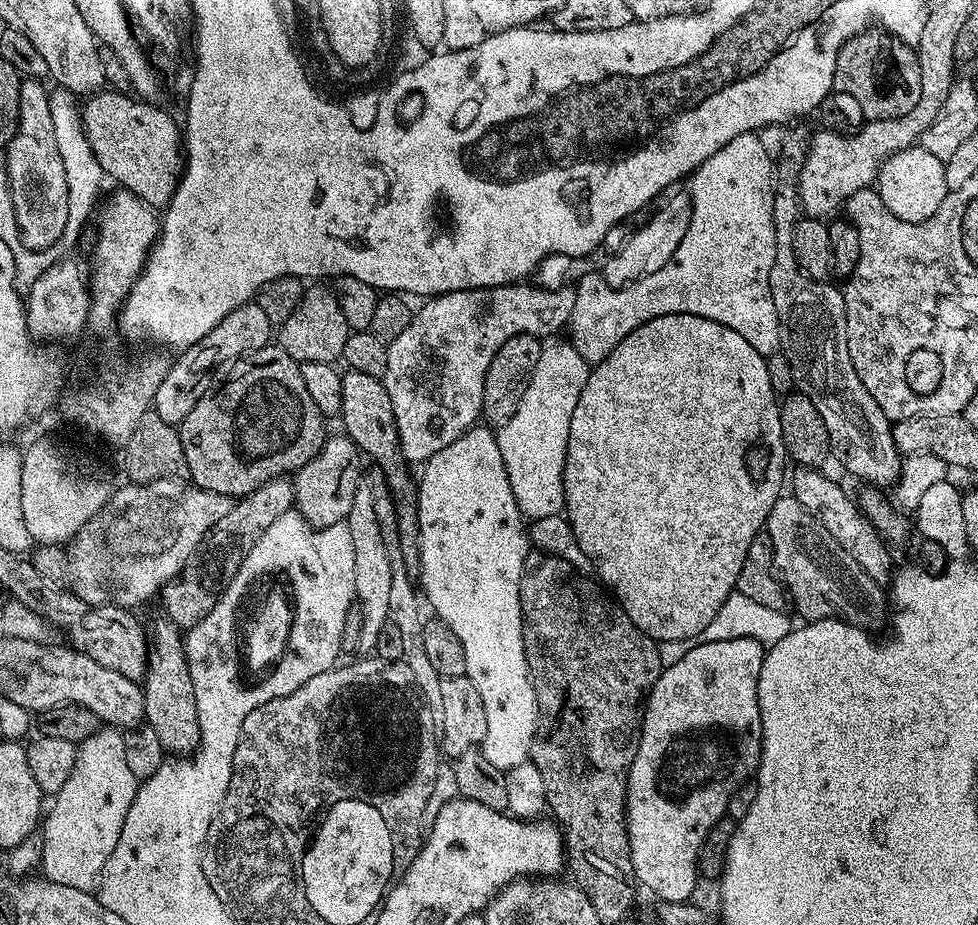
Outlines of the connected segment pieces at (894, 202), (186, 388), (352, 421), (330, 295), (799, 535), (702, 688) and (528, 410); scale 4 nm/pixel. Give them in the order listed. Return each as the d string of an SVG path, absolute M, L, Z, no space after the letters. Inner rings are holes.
M913 146L902 150L884 163L878 177L878 191L882 202L899 220L911 224L920 224L928 220L942 205L943 198L950 191L950 185L944 176L945 161L934 158L924 148Z
M249 302L238 306L238 310L230 310L206 338L194 342L189 348L183 349L180 356L169 368L166 368L162 382L158 382L158 390L152 399L152 408L162 418L162 422L167 424L179 425L194 410L194 405L202 394L207 392L210 387L208 379L212 376L212 371L221 364L227 365L233 360L238 360L248 353L259 348L269 347L270 339L274 336L274 325L270 318L266 318L266 313L262 311L259 302Z
M345 371L340 377L342 382L342 406L338 417L344 423L343 435L348 436L365 457L376 460L375 467L383 472L384 480L392 491L396 502L396 521L402 554L406 562L406 570L410 574L420 571L420 527L416 521L416 490L418 487L414 476L408 473L409 465L400 452L398 430L394 422L394 410L390 406L390 394L386 394L386 386L379 376Z
M320 282L313 284L316 284L313 288L312 285L305 287L302 302L298 302L294 314L290 314L290 318L279 325L278 346L298 362L317 360L332 364L343 357L350 329L342 314L342 306L338 306L335 291L331 287L323 288Z
M781 494L774 502L774 510L770 510L766 531L774 546L772 562L790 597L791 607L800 611L801 621L841 620L865 630L880 628L883 624L885 627L885 589L874 578L870 578L870 574L866 574L866 570L862 570L862 566L858 566L858 562L854 562L854 558L850 558L850 554L846 554L846 550L842 550L838 542L834 542L834 537L812 517L810 510L806 510L802 502L798 502L790 494Z
M730 638L729 640L715 640L714 642L699 642L686 654L686 658L678 658L678 662L667 665L661 671L658 682L652 687L648 702L644 706L644 721L638 742L638 754L634 754L634 762L630 766L628 775L628 837L632 851L632 863L636 865L636 874L641 885L644 884L650 891L656 892L657 901L666 904L682 904L693 899L692 891L698 881L700 852L704 849L706 838L719 820L728 815L730 798L740 785L749 778L755 777L757 768L760 767L762 754L762 718L758 700L758 674L762 670L765 645L750 638Z
M553 334L541 339L538 366L534 366L534 374L526 386L526 394L522 394L522 402L518 402L518 410L514 410L514 418L495 429L498 450L502 450L502 462L506 466L506 478L510 478L510 490L514 490L514 498L521 513L529 521L559 516L564 512L564 467L566 446L570 438L570 418L574 418L574 406L578 406L582 386L586 386L590 371L589 364L584 361L582 354L578 354L571 339L559 340L560 338Z

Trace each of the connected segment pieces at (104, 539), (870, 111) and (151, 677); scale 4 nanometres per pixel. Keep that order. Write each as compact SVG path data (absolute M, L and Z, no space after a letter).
M169 478L167 480L155 480L149 484L125 483L125 488L120 488L111 493L106 502L106 506L100 511L96 517L86 522L86 526L82 526L82 530L67 545L66 553L69 564L69 574L71 576L71 591L80 599L85 600L87 604L102 605L114 604L117 608L127 608L136 610L139 604L144 604L160 587L171 585L183 573L184 568L188 565L189 560L196 555L200 548L200 543L204 541L206 533L217 524L222 518L226 518L226 514L230 514L234 500L233 497L223 496L222 494L214 494L210 490L202 490L191 482L185 482L180 478Z
M861 34L844 43L836 59L832 86L857 100L868 120L895 120L918 105L923 90L920 60L909 45L887 34L872 35Z
M169 619L150 628L150 647L147 649L147 671L142 679L144 716L147 727L161 742L166 742L173 753L188 754L200 742L198 706L194 702L194 686L184 653L184 636L181 629Z

